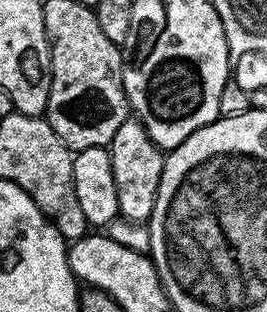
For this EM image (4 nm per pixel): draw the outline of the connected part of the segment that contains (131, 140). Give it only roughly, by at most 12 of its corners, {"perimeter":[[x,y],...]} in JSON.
{"perimeter":[[137,119],[109,148],[119,217],[150,222],[164,150]]}

